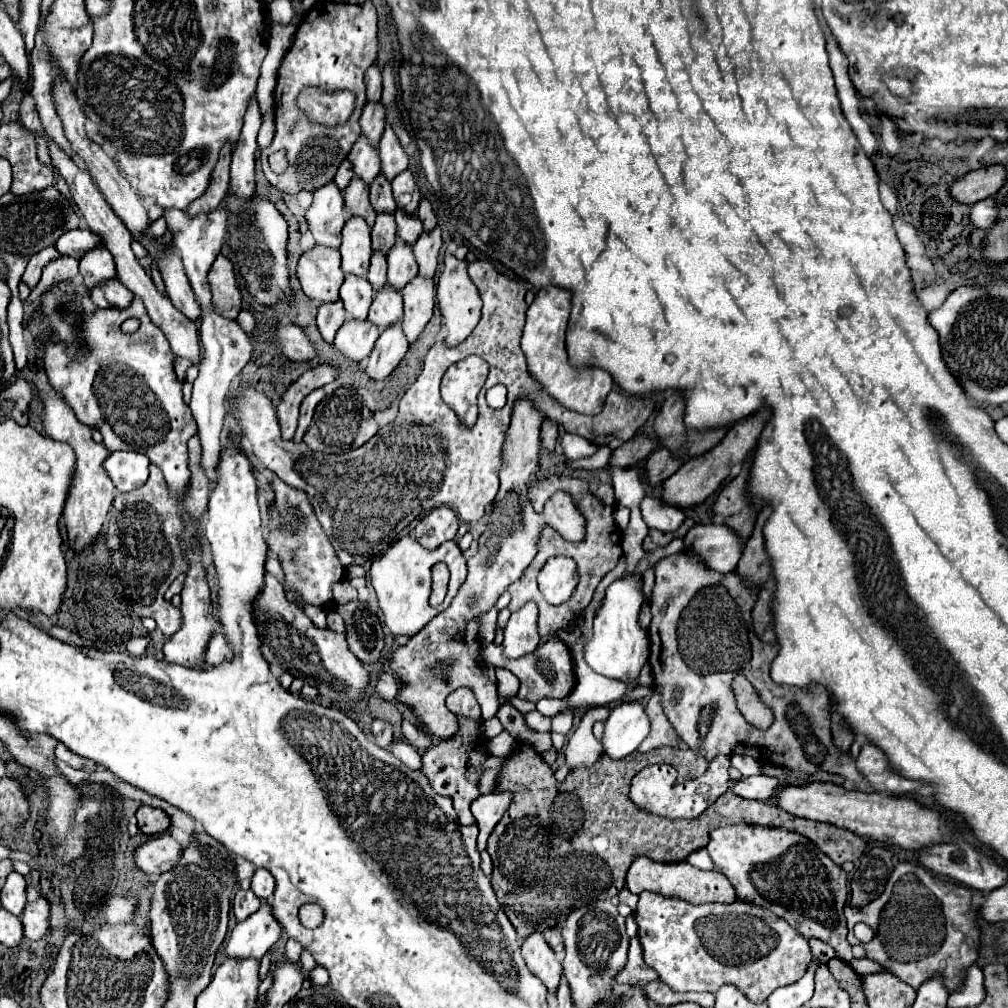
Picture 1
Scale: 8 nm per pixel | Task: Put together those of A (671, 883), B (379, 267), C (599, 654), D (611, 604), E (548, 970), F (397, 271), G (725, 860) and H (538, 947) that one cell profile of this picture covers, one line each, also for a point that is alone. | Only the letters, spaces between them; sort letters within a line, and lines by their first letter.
A
B
C D
E H
F
G

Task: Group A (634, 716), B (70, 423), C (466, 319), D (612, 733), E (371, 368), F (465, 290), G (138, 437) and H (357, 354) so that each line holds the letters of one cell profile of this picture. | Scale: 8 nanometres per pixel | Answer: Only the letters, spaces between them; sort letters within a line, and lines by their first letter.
A D
B
C F
E
G
H

